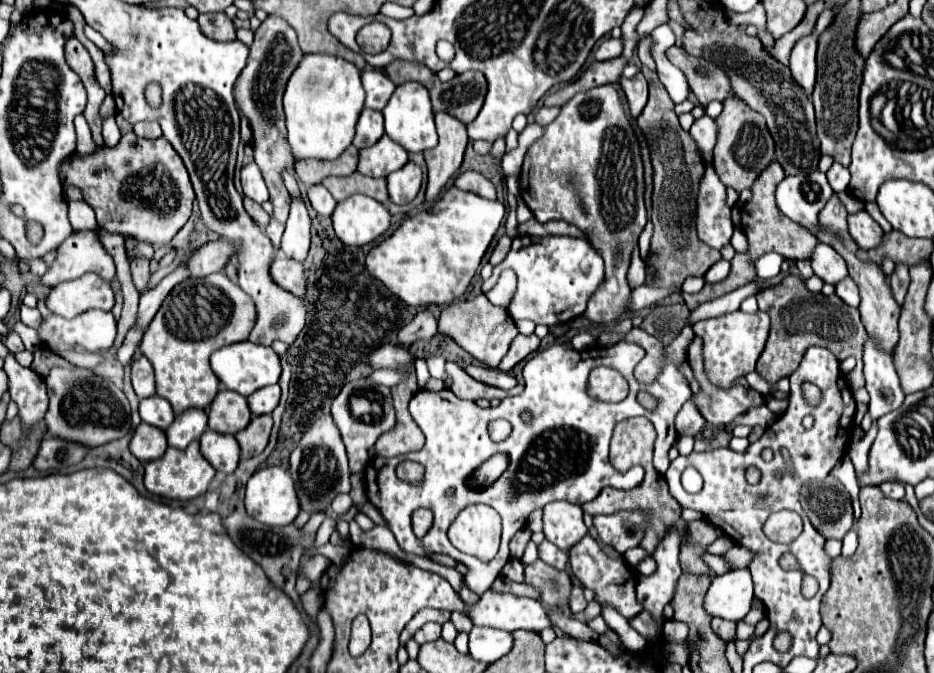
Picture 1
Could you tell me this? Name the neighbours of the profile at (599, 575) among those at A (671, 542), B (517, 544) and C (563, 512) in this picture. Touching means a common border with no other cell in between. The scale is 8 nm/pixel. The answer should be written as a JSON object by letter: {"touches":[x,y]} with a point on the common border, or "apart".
{"A":{"touches":[636,593]},"B":"apart","C":{"touches":[577,541]}}

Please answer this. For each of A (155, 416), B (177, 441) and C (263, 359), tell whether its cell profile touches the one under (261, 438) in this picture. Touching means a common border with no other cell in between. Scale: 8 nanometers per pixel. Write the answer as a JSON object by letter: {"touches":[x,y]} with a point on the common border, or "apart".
{"A":"apart","B":"apart","C":"apart"}

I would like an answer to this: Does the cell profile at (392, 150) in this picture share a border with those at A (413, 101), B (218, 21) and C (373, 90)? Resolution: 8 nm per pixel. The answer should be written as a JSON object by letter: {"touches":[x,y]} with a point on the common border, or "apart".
{"A":{"touches":[397,142]},"B":"apart","C":"apart"}

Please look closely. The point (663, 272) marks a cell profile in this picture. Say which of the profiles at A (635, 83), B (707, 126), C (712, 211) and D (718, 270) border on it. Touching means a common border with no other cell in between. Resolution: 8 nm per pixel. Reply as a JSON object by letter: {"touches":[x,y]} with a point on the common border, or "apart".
{"A":{"touches":[647,93]},"B":{"touches":[697,146]},"C":{"touches":[695,214]},"D":{"touches":[710,266]}}

